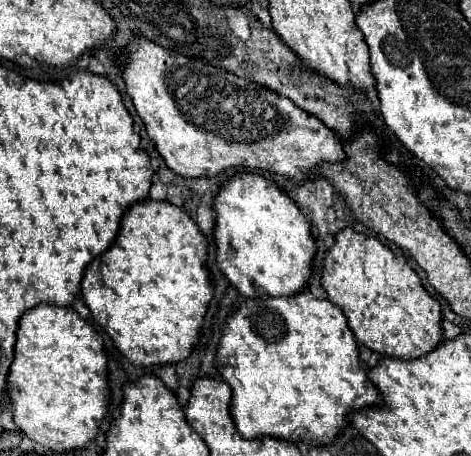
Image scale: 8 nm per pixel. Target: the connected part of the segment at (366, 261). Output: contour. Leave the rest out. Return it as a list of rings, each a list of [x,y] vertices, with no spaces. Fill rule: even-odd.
[[[343,229],[323,259],[323,289],[329,301],[339,305],[355,339],[375,353],[399,359],[415,359],[431,353],[443,341],[441,307],[421,285],[419,275],[403,255],[395,255],[375,237]]]

